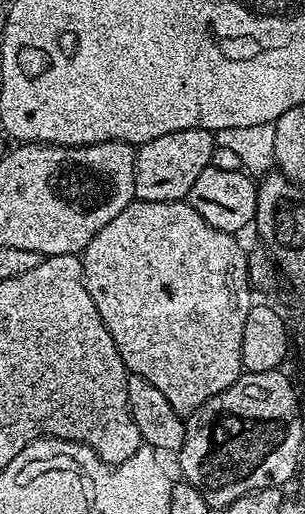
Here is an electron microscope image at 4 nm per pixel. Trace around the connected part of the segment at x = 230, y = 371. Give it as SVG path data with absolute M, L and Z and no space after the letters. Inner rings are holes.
M134 201L110 225L102 228L86 245L82 252L82 262L84 264L84 284L106 325L110 329L110 337L114 337L114 345L118 345L118 353L122 357L124 367L133 375L146 377L154 389L158 389L166 396L166 401L174 405L174 409L182 416L189 416L210 397L222 393L242 373L242 328L246 326L246 313L250 313L254 302L253 288L250 286L248 277L248 255L240 248L239 238L236 235L228 235L222 229L214 229L214 225L206 225L198 213L186 201L178 203L151 203L150 201Z

